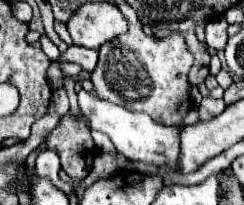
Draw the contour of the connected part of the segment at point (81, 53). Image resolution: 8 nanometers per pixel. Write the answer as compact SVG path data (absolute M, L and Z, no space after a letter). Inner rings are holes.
M70 44L68 50L62 54L62 60L64 60L64 62L80 64L86 72L92 72L94 66L96 66L96 62L98 62L96 54L98 54L98 52L94 52L94 50L82 48L82 46L78 46L78 44Z

